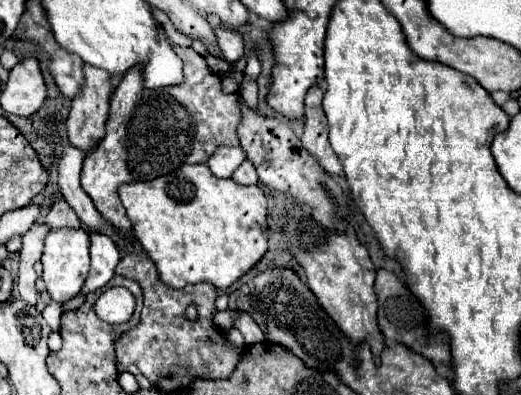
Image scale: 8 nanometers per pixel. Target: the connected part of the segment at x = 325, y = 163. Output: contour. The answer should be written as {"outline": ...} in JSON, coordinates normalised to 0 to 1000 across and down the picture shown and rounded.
{"outline":[[[599,218],[587,238],[587,284],[583,284],[583,334],[580,334],[580,370],[603,395],[603,405],[630,435],[630,441],[656,441],[656,415],[641,390],[630,359],[630,304],[618,278],[618,238],[614,218]]]}

